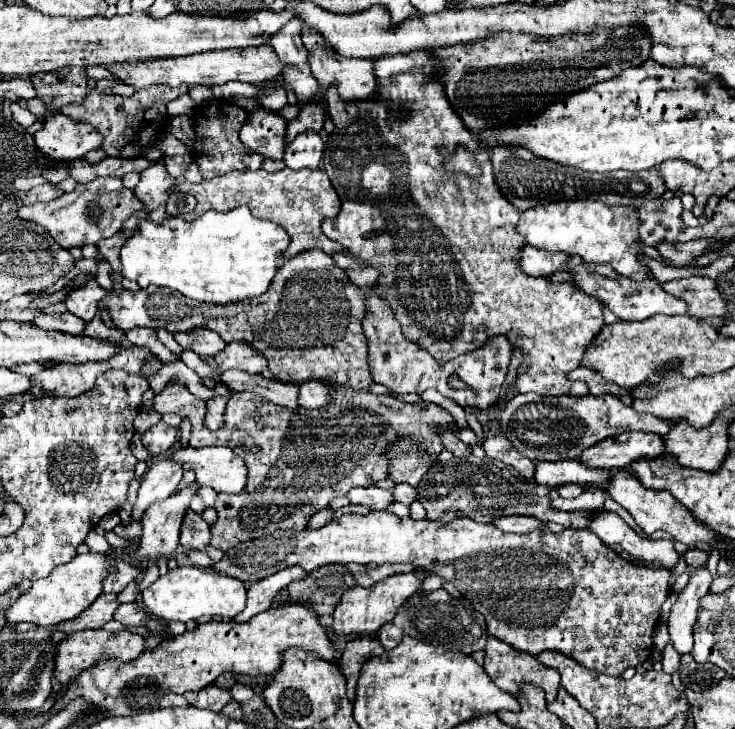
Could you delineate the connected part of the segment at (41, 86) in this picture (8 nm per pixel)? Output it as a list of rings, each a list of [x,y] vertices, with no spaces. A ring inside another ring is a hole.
[[[72,66],[68,70],[48,72],[48,74],[36,74],[30,78],[34,84],[34,90],[38,98],[46,104],[46,116],[60,112],[64,104],[82,102],[82,98],[88,92],[88,78],[86,68]]]

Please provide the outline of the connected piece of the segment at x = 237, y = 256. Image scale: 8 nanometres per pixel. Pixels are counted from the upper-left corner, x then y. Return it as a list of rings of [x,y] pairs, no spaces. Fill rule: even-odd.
[[[238,206],[238,208],[234,208],[234,210],[230,210],[230,212],[224,212],[224,214],[210,210],[210,212],[206,212],[204,216],[196,218],[194,222],[186,222],[186,220],[182,220],[182,218],[168,216],[162,224],[154,224],[152,220],[140,218],[140,220],[138,220],[138,226],[136,226],[136,230],[134,230],[134,234],[124,242],[124,246],[122,246],[122,250],[120,250],[120,264],[122,264],[122,274],[124,274],[124,278],[134,280],[140,288],[148,288],[150,284],[154,284],[154,286],[164,286],[164,288],[170,288],[170,290],[178,290],[180,294],[184,294],[184,296],[188,296],[188,298],[194,298],[194,300],[198,300],[198,302],[230,304],[230,302],[240,302],[240,300],[244,300],[244,298],[260,296],[260,294],[266,292],[268,284],[272,282],[272,278],[274,278],[274,274],[276,274],[276,270],[278,270],[278,254],[280,254],[288,244],[290,244],[290,238],[288,238],[288,234],[286,234],[278,224],[268,222],[268,220],[258,220],[258,218],[254,218],[254,216],[250,214],[250,210],[248,210],[246,206]]]

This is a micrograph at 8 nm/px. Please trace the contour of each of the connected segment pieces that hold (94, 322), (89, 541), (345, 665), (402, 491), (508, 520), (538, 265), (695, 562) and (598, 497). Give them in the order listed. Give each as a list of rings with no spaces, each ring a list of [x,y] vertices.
[[[100,316],[92,318],[92,320],[88,322],[88,326],[86,326],[86,330],[84,330],[82,334],[86,334],[86,336],[96,336],[96,338],[102,336],[102,338],[110,338],[110,340],[114,340],[114,336],[116,336],[118,342],[126,340],[126,336],[124,336],[122,330],[112,330],[112,328],[108,328],[108,326],[100,320]]]
[[[95,526],[90,530],[84,543],[90,548],[90,551],[98,553],[106,553],[110,547],[105,538],[105,531],[99,526]]]
[[[360,636],[346,644],[338,666],[346,678],[348,700],[354,700],[354,696],[356,696],[356,680],[360,676],[362,662],[372,656],[378,656],[378,654],[384,654],[384,648],[376,638],[370,638],[370,636]]]
[[[407,483],[396,484],[394,488],[394,500],[406,506],[410,506],[416,500],[417,488]]]
[[[504,516],[496,522],[496,526],[504,532],[516,532],[516,534],[522,534],[522,532],[532,532],[532,530],[538,530],[538,528],[544,528],[546,524],[542,520],[536,520],[532,516]]]
[[[524,244],[518,254],[520,268],[524,268],[526,274],[530,276],[548,276],[560,270],[566,260],[568,260],[566,254],[552,254],[550,250],[540,250],[528,244]]]
[[[688,548],[688,552],[684,554],[686,562],[690,562],[692,566],[700,566],[700,564],[706,564],[708,562],[708,552],[704,550],[698,550],[698,548]]]
[[[582,492],[578,498],[574,500],[566,500],[566,498],[554,498],[550,502],[550,508],[556,508],[556,510],[594,510],[594,508],[600,508],[604,504],[604,498],[608,494],[606,492]]]

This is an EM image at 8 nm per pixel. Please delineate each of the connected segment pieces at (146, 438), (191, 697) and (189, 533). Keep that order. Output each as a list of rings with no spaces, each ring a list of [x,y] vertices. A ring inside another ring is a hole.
[[[160,420],[158,424],[154,424],[148,432],[142,434],[142,442],[144,442],[144,446],[148,448],[150,456],[166,454],[166,452],[174,446],[176,438],[178,438],[178,430],[172,428],[172,426],[168,426],[168,424],[162,422],[162,420]]]
[[[216,684],[206,686],[204,690],[198,690],[198,692],[192,692],[192,694],[184,694],[184,698],[188,700],[190,706],[208,708],[208,710],[214,710],[214,712],[220,712],[232,700],[228,690],[220,688]]]
[[[186,510],[184,522],[182,522],[182,528],[180,528],[180,544],[184,548],[204,550],[204,546],[208,542],[210,542],[210,528],[208,528],[208,524],[194,510]]]

